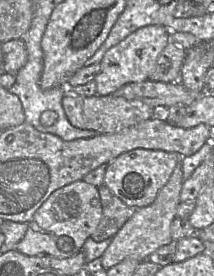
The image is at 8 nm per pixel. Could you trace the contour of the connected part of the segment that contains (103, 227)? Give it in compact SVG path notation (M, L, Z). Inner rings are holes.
M104 184L98 189L102 206L102 218L91 238L96 242L101 242L112 238L138 208L126 205Z

